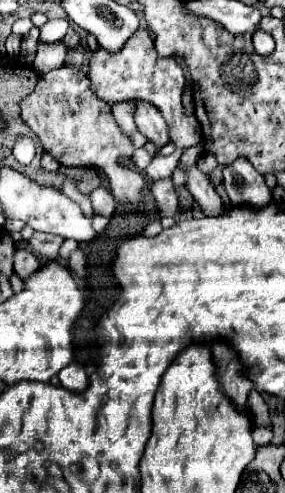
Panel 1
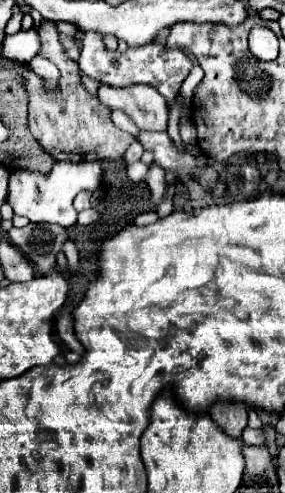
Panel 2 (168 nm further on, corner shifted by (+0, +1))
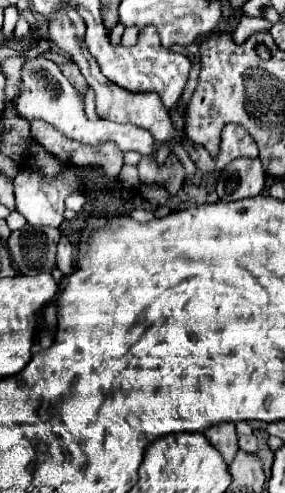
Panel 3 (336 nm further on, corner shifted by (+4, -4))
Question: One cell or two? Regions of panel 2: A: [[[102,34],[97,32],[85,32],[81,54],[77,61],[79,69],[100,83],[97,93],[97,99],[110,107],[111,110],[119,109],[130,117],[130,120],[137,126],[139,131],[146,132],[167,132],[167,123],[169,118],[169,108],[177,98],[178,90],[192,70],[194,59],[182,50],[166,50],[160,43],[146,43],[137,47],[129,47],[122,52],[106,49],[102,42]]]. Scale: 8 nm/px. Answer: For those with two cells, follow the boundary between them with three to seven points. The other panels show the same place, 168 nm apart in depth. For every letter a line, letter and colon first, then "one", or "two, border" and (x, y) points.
A: two, border (100, 84), (106, 83), (117, 87), (136, 83), (150, 84), (163, 97), (169, 107)

